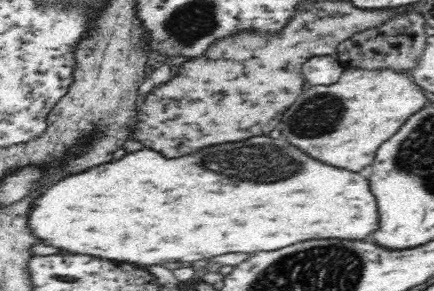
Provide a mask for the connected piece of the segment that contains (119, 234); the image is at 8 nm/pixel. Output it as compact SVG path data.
M268 135L253 137L238 143L224 143L182 159L162 159L162 155L154 151L142 148L138 151L130 152L124 159L116 163L108 163L102 167L94 167L78 177L64 179L62 183L56 183L50 187L41 198L35 203L31 212L29 226L33 228L33 233L46 245L56 245L60 249L68 249L72 253L84 253L84 255L94 255L94 257L108 257L108 259L118 259L118 261L138 261L142 265L163 265L170 261L193 263L200 259L224 255L224 253L258 253L258 251L276 251L294 243L310 241L310 239L348 239L348 241L364 241L372 233L380 229L380 213L378 213L378 201L374 193L370 191L370 182L366 177L342 169L342 166L334 167L334 164L324 163L320 159L314 159L306 155L301 147L294 147L292 143L284 137L274 139Z

